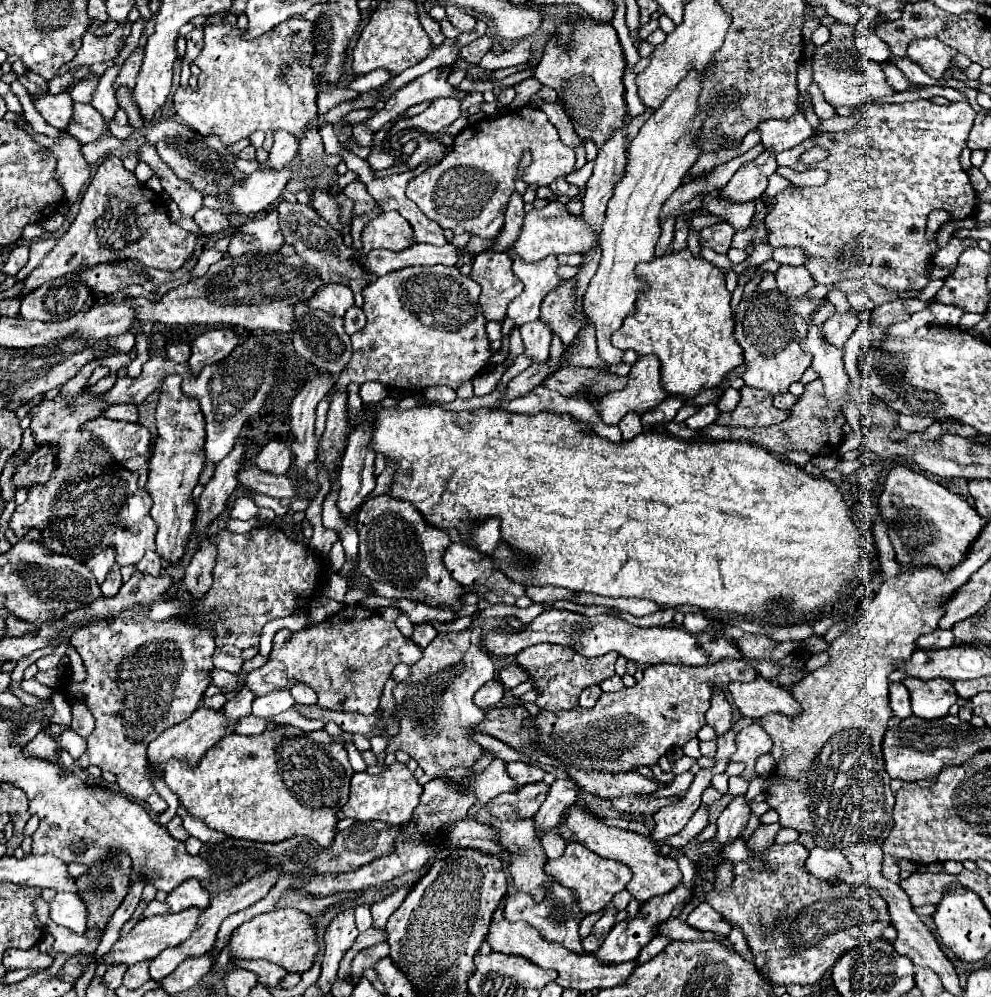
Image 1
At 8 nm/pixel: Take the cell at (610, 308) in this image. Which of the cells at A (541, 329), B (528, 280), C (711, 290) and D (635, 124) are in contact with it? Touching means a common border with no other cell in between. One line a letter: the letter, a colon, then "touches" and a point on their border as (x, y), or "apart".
A: apart
B: apart
C: touches (635, 304)
D: touches (638, 131)

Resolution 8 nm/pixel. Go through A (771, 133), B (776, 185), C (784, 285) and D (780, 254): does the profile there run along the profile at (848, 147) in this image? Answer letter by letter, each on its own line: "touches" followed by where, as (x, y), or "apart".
A: touches (796, 145)
B: touches (782, 190)
C: touches (810, 273)
D: touches (794, 247)

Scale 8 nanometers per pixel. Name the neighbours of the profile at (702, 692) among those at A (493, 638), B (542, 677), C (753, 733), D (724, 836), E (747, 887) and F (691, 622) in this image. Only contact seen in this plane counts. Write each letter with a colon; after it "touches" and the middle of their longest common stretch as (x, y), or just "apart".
A: touches (696, 666)
B: touches (559, 710)
C: apart
D: apart
E: apart
F: apart

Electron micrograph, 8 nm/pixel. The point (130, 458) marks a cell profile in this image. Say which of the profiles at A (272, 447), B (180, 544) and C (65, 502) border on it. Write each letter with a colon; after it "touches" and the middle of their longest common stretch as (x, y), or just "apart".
A: apart
B: touches (148, 461)
C: touches (110, 451)

